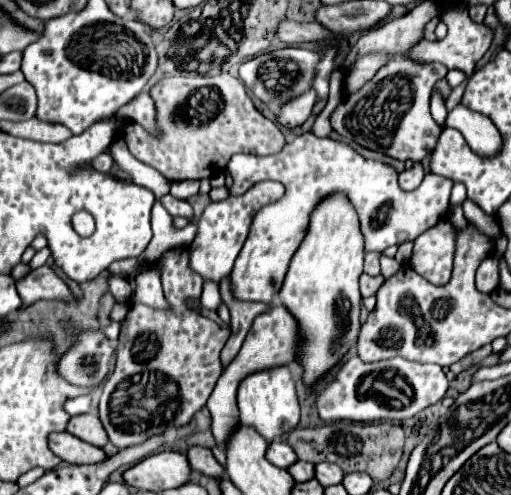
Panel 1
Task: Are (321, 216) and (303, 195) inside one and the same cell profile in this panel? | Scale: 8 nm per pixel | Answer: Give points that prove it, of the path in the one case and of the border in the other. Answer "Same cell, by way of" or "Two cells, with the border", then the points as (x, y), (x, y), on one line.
Two cells, with the border (298, 248), (307, 233), (312, 209), (318, 201), (327, 197), (330, 193), (343, 192), (354, 204), (357, 216), (359, 216), (361, 222)

